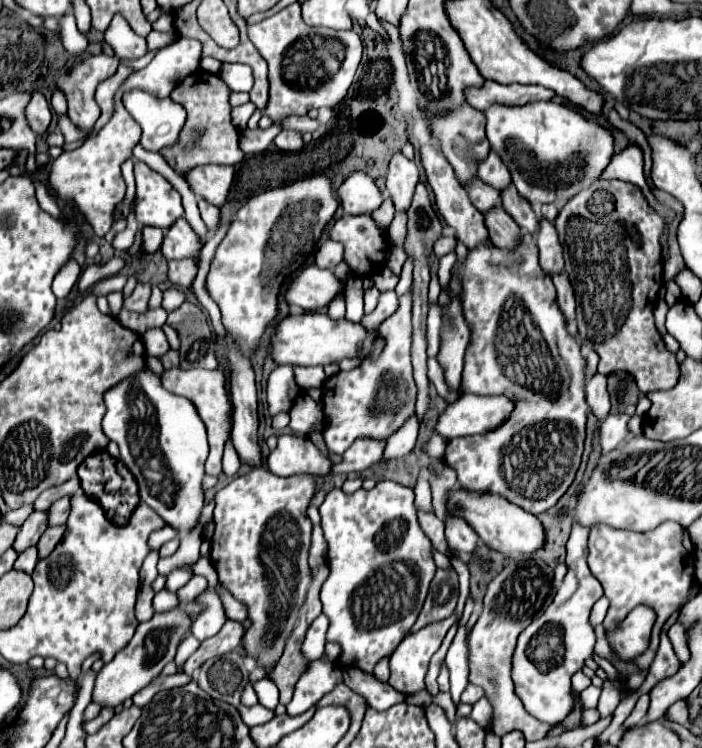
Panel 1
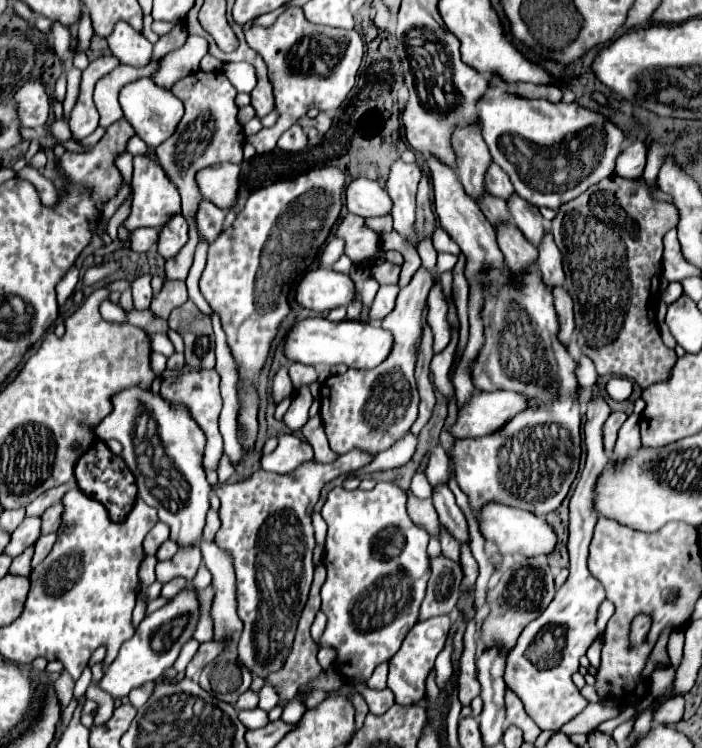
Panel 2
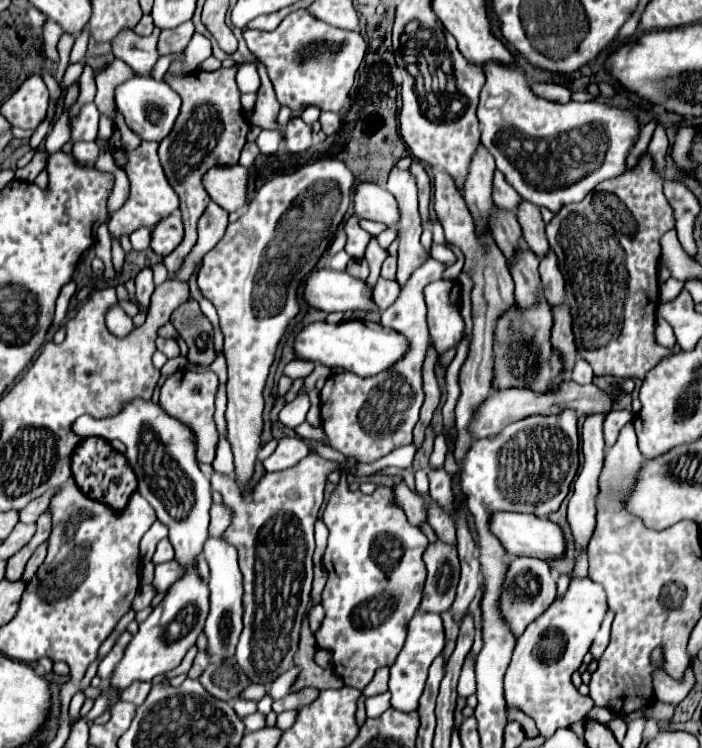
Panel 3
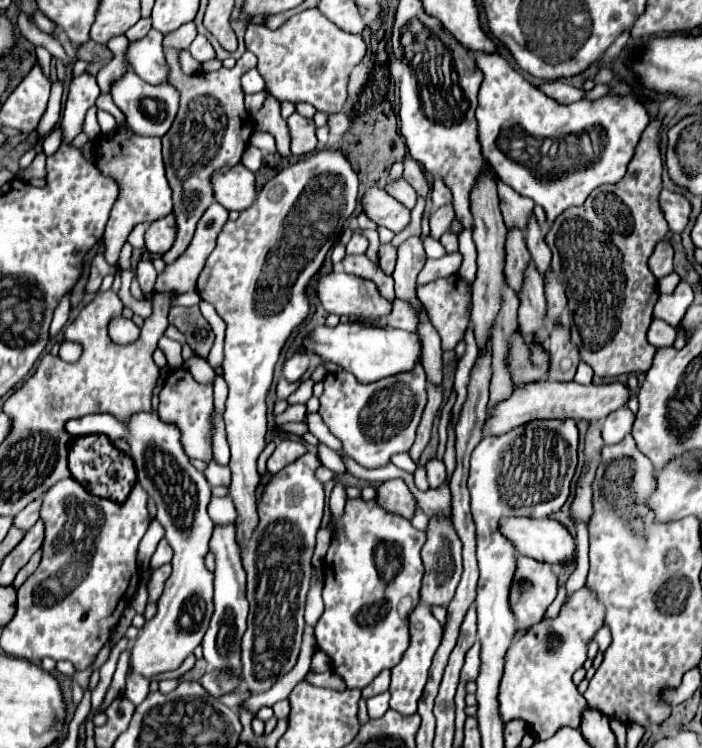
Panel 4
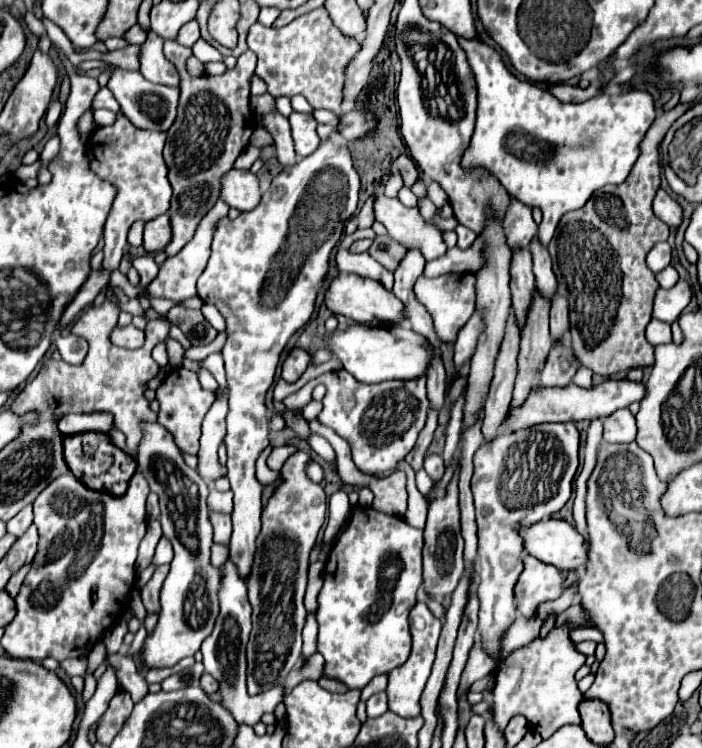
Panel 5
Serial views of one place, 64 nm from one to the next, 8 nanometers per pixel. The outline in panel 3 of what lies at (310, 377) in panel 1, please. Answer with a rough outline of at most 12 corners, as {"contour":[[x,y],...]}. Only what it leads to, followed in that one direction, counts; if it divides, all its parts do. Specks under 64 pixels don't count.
{"contour":[[302,358],[286,364],[284,374],[290,380],[306,378],[314,364]]}

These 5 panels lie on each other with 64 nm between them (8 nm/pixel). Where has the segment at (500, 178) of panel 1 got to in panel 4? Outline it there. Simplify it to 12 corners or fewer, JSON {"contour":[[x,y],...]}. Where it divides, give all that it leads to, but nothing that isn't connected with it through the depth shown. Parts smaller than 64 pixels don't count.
{"contour":[[498,182],[506,226],[526,232],[534,202]]}

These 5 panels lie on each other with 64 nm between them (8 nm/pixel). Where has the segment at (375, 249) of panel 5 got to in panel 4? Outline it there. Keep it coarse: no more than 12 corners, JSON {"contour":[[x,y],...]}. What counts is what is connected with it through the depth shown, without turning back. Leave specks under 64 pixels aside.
{"contour":[[380,244],[378,264],[386,274],[394,272],[398,248]]}

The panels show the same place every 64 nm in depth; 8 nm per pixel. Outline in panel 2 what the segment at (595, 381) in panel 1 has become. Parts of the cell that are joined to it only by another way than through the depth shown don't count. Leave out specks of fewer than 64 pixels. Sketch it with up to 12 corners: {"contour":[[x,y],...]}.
{"contour":[[600,390],[570,498],[570,576],[508,654],[504,682],[540,730],[588,702],[572,682],[606,590],[586,568],[608,458]]}

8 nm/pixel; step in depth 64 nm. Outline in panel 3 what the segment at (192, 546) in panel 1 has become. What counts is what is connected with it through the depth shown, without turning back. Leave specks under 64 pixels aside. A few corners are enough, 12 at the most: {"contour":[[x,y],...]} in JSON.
{"contour":[[176,560],[156,566],[152,586],[160,594],[180,578]]}

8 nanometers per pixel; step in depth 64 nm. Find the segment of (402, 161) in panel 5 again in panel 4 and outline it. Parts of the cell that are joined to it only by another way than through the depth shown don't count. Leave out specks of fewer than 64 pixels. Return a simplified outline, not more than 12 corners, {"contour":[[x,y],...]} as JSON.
{"contour":[[404,158],[404,178],[426,198],[428,184],[414,158]]}

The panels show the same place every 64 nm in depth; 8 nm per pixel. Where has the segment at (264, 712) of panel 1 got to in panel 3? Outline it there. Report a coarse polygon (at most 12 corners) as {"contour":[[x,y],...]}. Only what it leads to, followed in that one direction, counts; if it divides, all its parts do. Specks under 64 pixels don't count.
{"contour":[[260,712],[244,718],[246,730],[262,730],[264,716]]}

